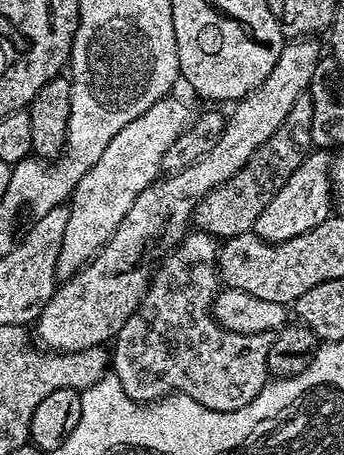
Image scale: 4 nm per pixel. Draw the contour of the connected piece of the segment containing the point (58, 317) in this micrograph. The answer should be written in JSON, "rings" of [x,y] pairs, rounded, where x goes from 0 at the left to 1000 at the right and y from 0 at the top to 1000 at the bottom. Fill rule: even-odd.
{"rings":[[[834,88],[814,112],[814,130],[802,130],[802,147],[779,156],[779,174],[672,237],[680,242],[657,257],[640,314],[628,314],[593,349],[558,358],[558,367],[462,387],[427,415],[407,420],[395,446],[384,446],[372,473],[360,473],[360,490],[337,499],[320,532],[230,600],[212,600],[160,633],[105,708],[110,741],[137,769],[206,776],[328,752],[349,719],[360,719],[395,675],[407,675],[453,576],[491,556],[555,501],[570,446],[581,446],[605,420],[674,393],[674,385],[733,349],[744,330],[802,297],[814,270],[837,262],[849,226],[898,198],[907,156],[919,156],[930,123],[913,90],[922,88]]]}

